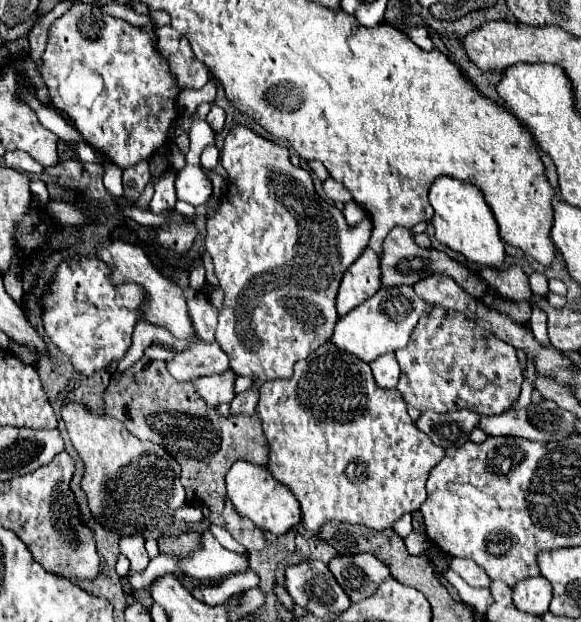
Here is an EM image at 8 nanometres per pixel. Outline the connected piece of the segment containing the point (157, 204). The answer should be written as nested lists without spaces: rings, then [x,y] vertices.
[[[171,168],[161,176],[161,182],[155,186],[155,194],[149,202],[149,210],[155,214],[161,214],[169,208],[175,206],[177,202],[177,194],[175,194],[175,178],[177,178],[177,170]]]

